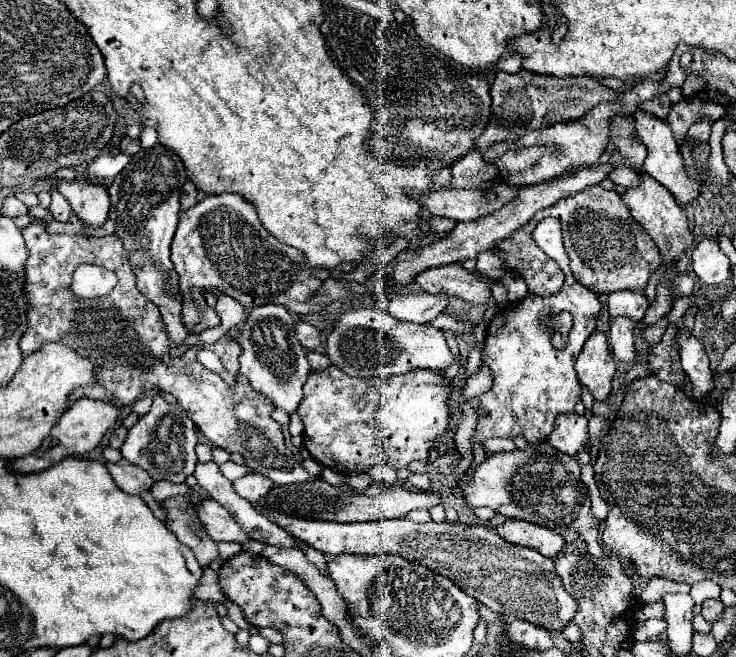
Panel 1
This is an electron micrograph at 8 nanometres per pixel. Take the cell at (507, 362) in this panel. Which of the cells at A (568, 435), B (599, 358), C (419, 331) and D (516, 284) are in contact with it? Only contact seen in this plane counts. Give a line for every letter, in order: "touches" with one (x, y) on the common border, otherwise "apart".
A: touches (554, 421)
B: touches (576, 359)
C: apart
D: touches (519, 300)

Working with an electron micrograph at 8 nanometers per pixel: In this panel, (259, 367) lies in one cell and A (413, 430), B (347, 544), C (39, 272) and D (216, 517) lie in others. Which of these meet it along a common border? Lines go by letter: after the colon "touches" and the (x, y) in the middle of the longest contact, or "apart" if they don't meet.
A: touches (303, 392)
B: apart
C: touches (246, 376)
D: apart

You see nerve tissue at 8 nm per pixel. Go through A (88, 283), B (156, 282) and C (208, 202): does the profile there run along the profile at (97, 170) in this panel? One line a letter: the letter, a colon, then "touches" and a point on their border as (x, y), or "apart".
A: apart
B: touches (118, 173)
C: apart

